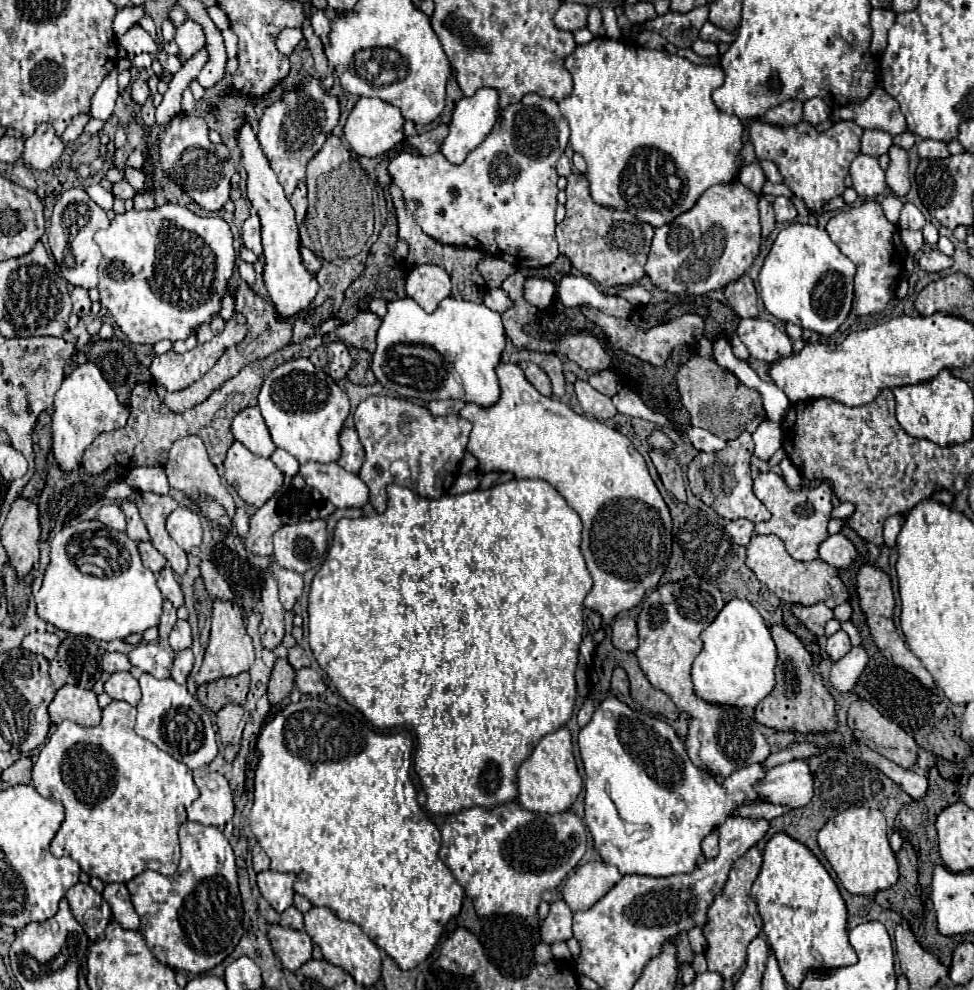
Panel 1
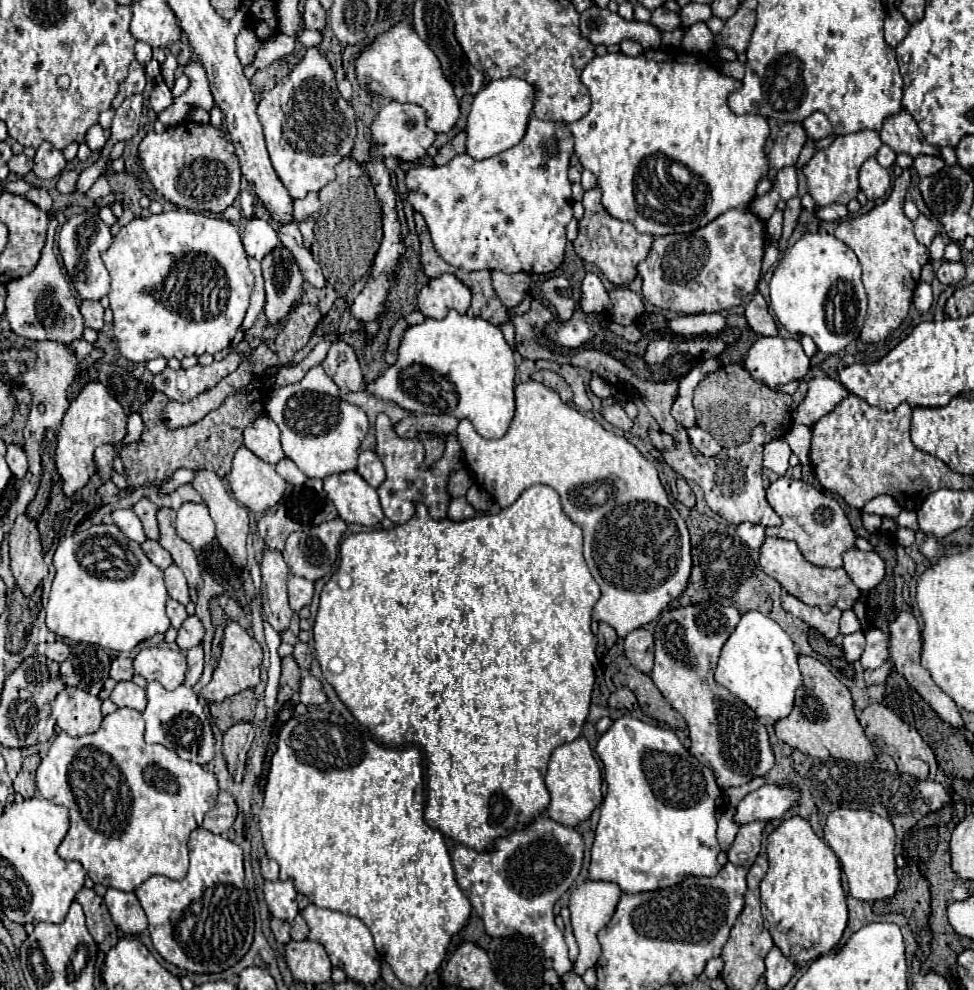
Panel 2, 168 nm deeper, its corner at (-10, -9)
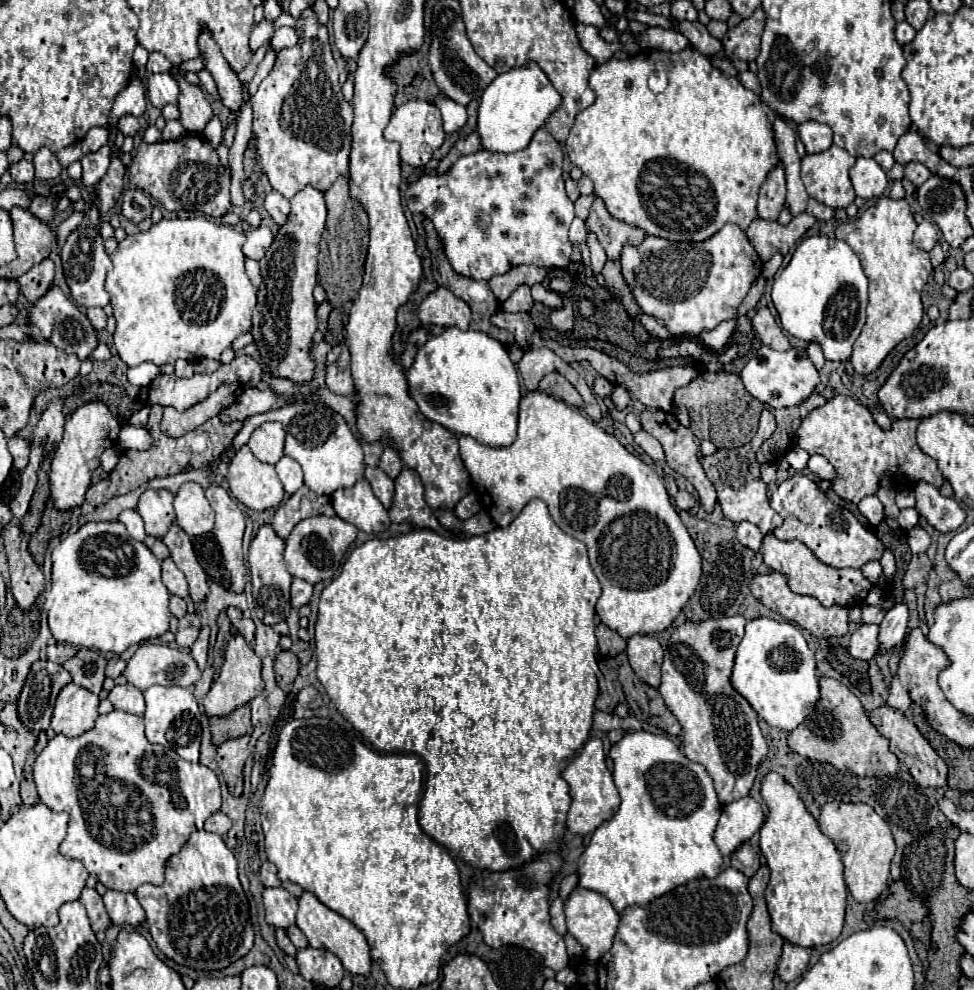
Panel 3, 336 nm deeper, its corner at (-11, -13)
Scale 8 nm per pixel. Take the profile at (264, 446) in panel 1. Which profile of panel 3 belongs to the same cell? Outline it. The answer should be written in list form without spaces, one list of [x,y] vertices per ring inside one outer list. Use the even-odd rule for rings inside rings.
[[[262,423],[254,429],[248,447],[258,461],[274,465],[284,455],[284,437],[282,423]]]

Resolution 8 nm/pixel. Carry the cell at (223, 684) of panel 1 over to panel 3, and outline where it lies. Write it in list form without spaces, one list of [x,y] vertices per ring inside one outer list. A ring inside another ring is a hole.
[[[238,707],[238,711],[226,715],[226,717],[212,717],[210,719],[210,733],[212,733],[212,743],[220,747],[228,739],[236,739],[242,735],[252,733],[252,723],[250,723],[250,707]]]

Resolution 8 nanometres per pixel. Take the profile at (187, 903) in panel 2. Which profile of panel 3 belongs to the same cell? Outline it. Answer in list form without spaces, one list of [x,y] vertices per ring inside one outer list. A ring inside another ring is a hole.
[[[194,831],[180,853],[166,861],[164,885],[140,885],[136,897],[146,911],[158,949],[180,965],[198,971],[224,969],[244,957],[254,943],[248,901],[236,873],[236,857],[220,835]]]

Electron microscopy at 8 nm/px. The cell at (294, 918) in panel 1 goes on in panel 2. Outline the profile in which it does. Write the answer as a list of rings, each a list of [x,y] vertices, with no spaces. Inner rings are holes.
[[[297,915],[297,917],[293,919],[293,927],[291,927],[291,939],[301,941],[301,939],[307,939],[307,935],[309,935],[309,927],[307,927],[307,923],[305,923],[305,919],[303,919],[301,915]]]

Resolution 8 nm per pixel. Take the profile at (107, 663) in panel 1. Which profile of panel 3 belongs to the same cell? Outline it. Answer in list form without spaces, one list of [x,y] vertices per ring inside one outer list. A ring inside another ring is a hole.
[[[114,655],[112,659],[108,659],[108,665],[106,665],[106,677],[116,679],[118,675],[122,675],[124,667],[126,667],[126,661],[124,661],[124,659],[120,659],[118,655]]]

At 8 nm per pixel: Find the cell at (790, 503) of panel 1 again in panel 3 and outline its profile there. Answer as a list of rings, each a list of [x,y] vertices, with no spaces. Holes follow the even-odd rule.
[[[796,473],[780,483],[772,493],[770,505],[784,519],[784,523],[774,529],[774,535],[786,541],[802,541],[822,563],[830,567],[860,569],[868,561],[878,561],[884,553],[882,541],[870,529],[866,529],[848,509],[842,509],[840,505],[830,501],[826,493],[822,493],[818,485],[802,473]]]

